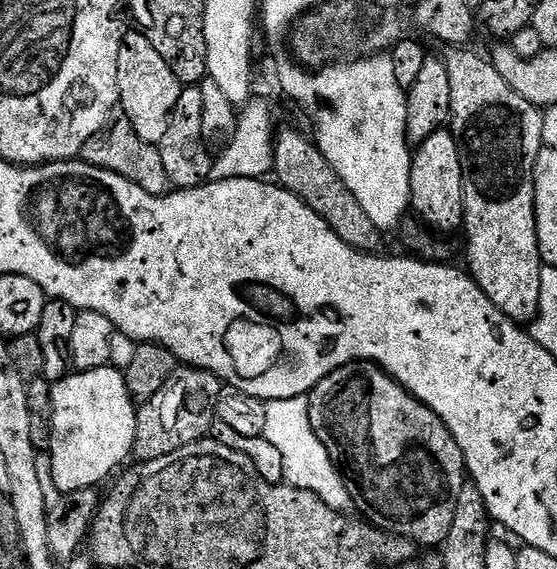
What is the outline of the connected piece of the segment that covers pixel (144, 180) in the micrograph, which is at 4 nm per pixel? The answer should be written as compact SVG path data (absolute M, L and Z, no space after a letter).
M121 107L111 110L110 117L84 142L81 159L87 160L92 166L100 166L104 170L112 170L112 174L120 174L120 178L128 178L140 190L148 190L153 196L165 196L171 191L172 185L168 174L164 171L164 158L160 158L158 145L149 144L132 130L132 122L128 114L122 112Z

